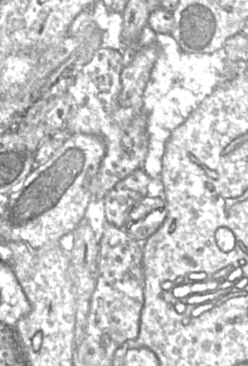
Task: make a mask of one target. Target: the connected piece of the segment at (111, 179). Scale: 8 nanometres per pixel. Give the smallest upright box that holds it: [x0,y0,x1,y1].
[65,47,149,199]

